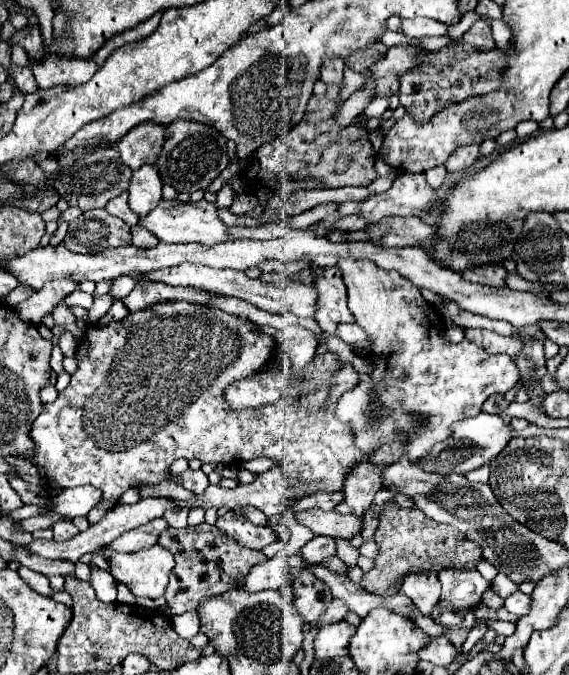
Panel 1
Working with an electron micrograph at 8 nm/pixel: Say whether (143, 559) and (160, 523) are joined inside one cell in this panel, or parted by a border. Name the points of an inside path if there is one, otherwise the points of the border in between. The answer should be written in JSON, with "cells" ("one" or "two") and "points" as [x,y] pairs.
{"cells":"two","points":[[109,550],[115,550],[116,552],[121,553],[132,553],[138,552],[138,550],[152,548],[152,546],[155,546],[158,543]]}

